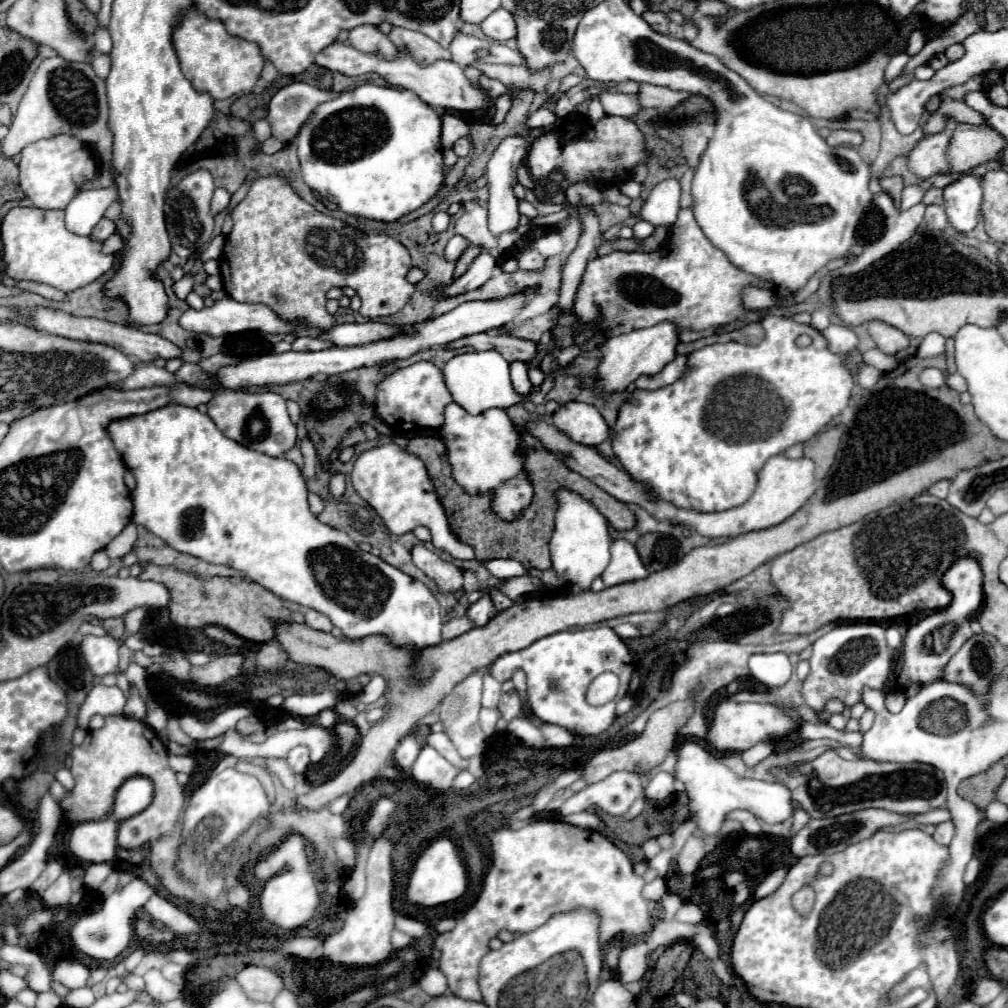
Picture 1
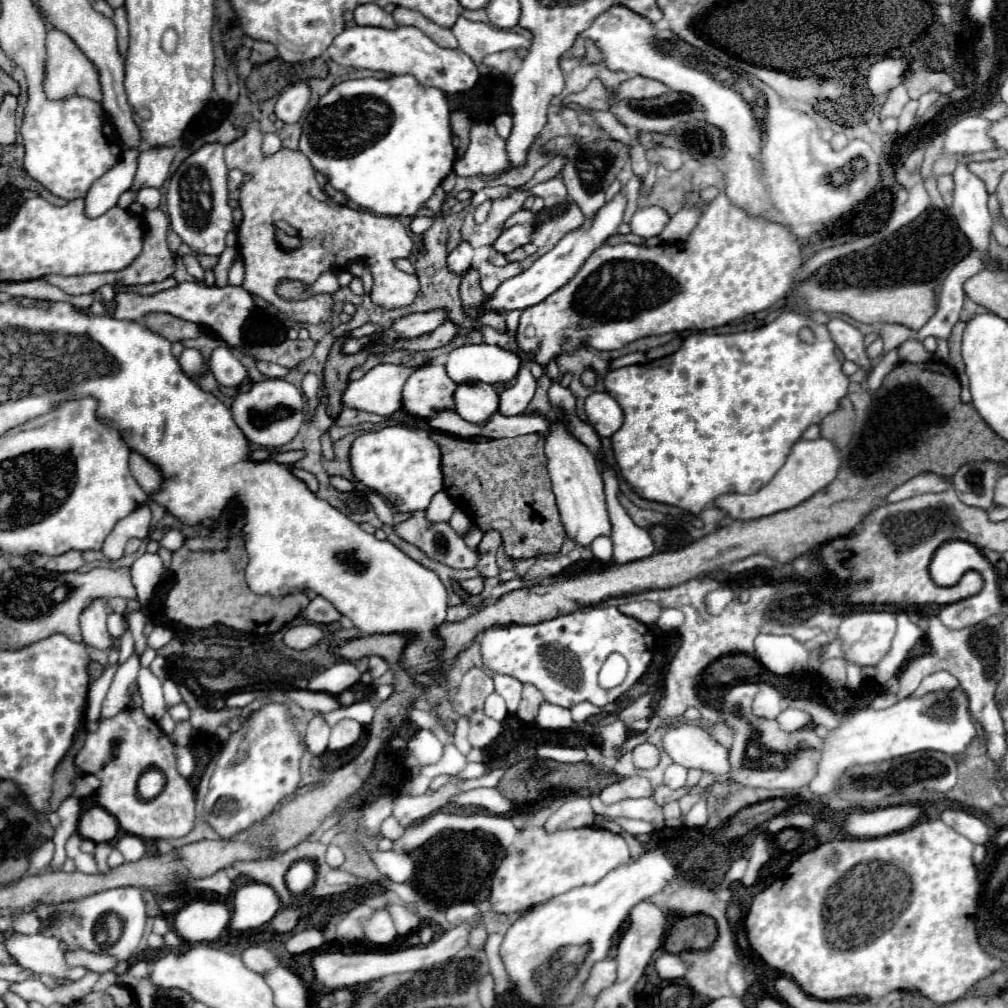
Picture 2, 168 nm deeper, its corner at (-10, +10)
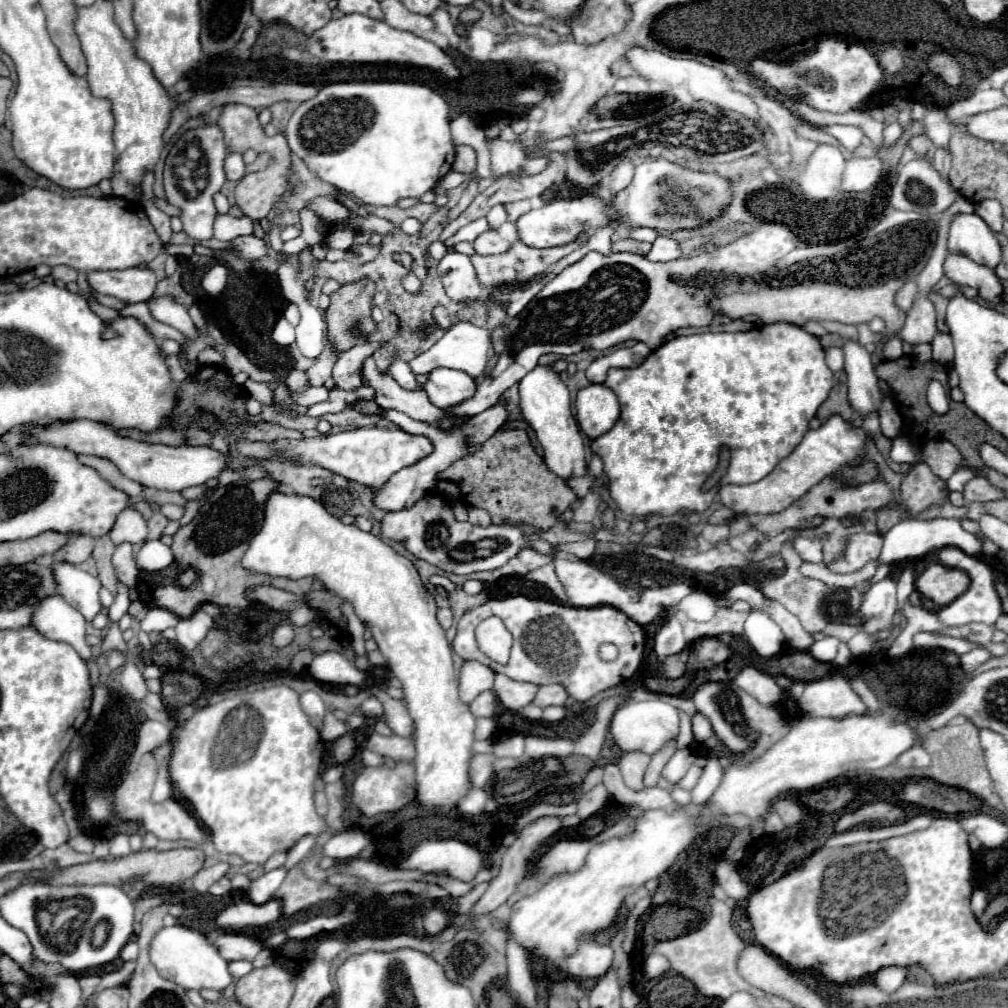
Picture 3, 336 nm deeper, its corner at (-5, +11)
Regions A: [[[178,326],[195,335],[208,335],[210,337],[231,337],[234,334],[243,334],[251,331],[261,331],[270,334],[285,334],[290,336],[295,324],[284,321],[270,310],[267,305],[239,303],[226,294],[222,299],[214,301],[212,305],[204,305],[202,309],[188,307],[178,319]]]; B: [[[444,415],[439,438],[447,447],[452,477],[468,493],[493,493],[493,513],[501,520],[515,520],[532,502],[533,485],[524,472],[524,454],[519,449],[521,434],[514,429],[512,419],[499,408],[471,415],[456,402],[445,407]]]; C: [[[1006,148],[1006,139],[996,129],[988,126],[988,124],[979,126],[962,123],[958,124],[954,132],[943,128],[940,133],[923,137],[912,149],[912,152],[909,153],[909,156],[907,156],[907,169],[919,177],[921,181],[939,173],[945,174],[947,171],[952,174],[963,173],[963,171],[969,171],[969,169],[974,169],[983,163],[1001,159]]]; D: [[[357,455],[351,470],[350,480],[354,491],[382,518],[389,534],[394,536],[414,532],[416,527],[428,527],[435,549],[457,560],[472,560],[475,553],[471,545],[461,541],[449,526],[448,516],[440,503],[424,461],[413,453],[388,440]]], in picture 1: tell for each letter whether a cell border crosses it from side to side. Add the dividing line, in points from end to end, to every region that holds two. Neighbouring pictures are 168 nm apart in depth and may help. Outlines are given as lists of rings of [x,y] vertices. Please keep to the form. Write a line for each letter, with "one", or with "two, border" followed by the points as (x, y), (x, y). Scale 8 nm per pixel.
A: one
B: one
C: two, border (953, 132), (945, 150), (945, 154), (948, 157), (948, 170)
D: one

